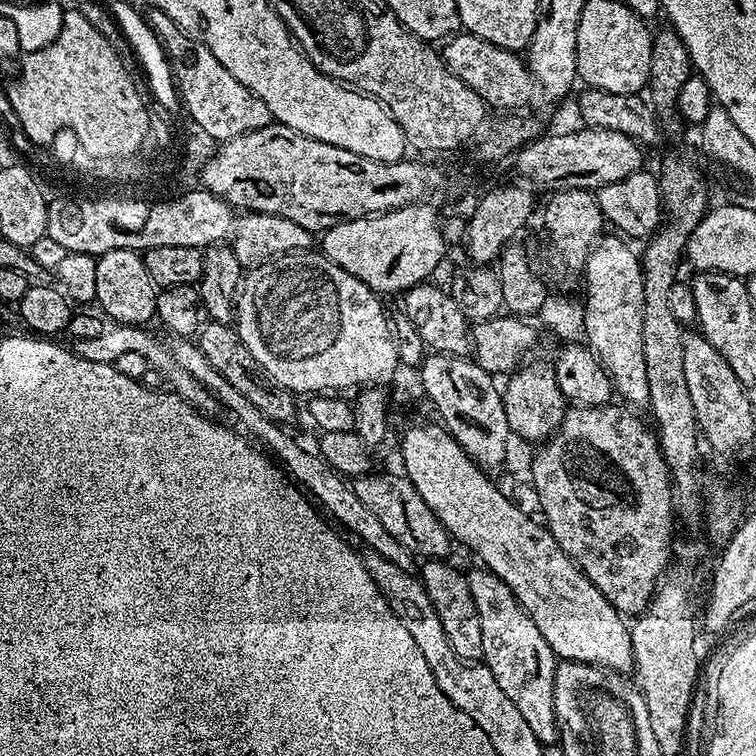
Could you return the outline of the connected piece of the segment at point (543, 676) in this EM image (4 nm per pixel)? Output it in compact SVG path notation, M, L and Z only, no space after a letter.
M483 566L469 571L467 578L474 606L478 610L478 626L482 626L483 663L488 665L498 686L505 691L506 698L521 712L525 725L534 726L536 738L541 744L553 747L559 741L554 710L554 676L558 657L502 578Z

